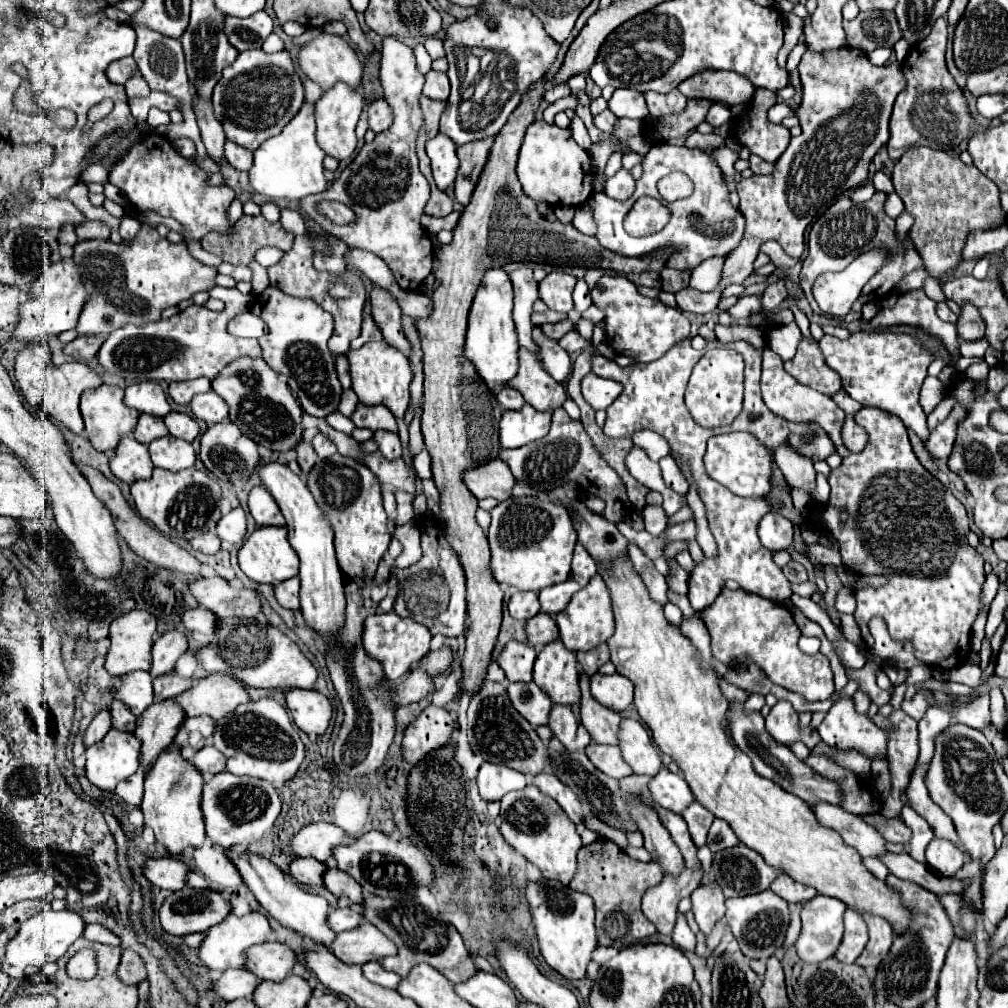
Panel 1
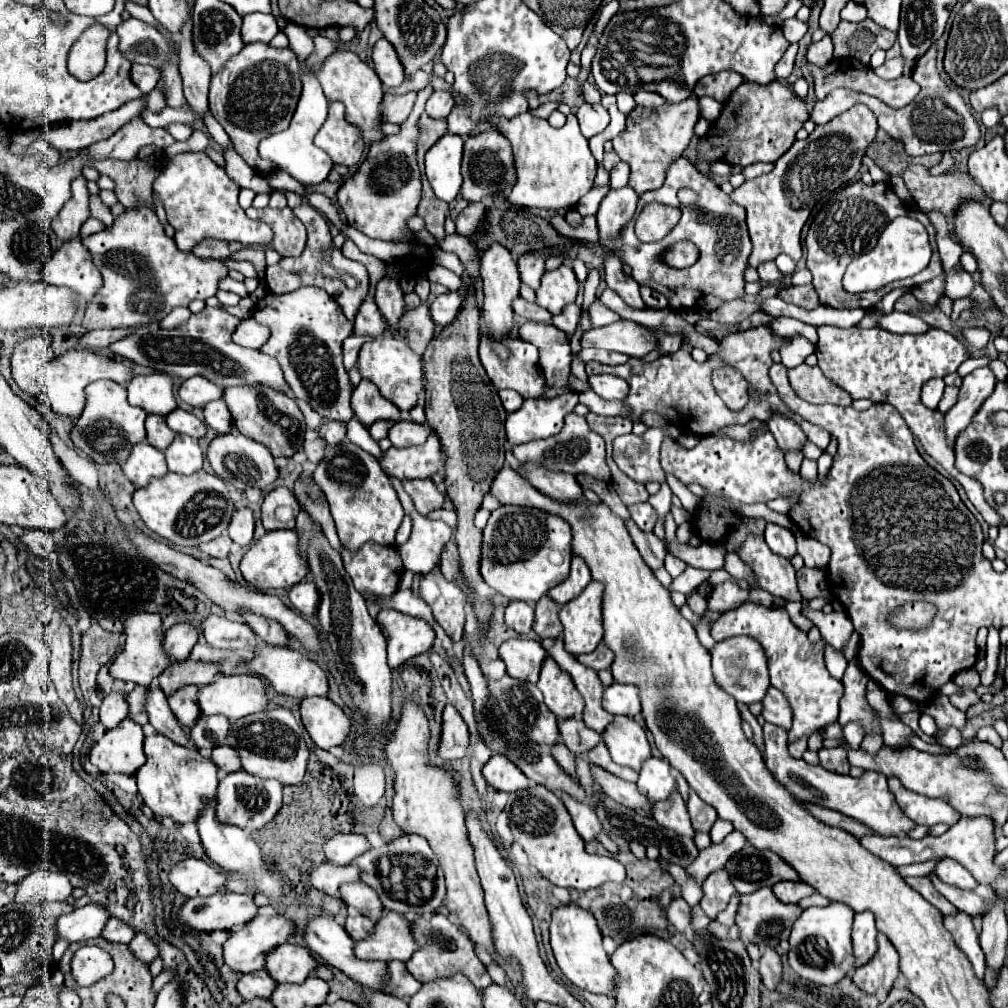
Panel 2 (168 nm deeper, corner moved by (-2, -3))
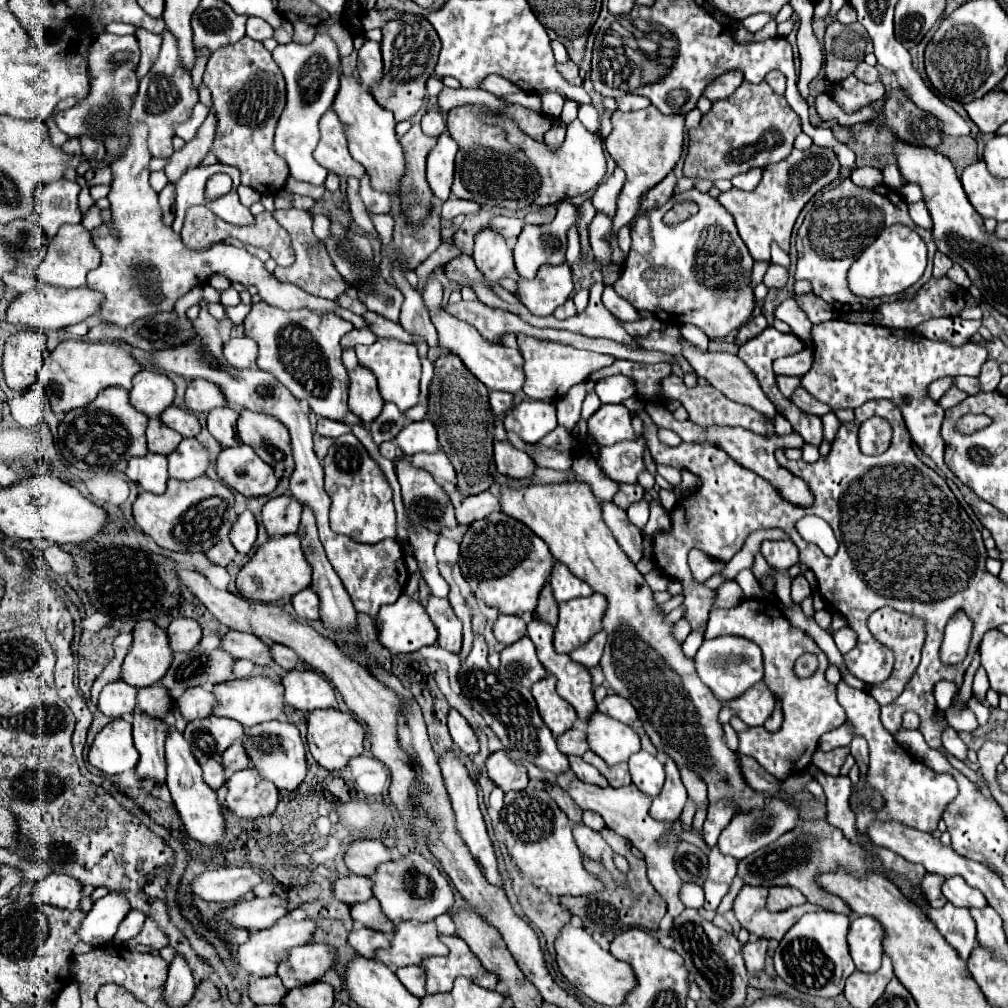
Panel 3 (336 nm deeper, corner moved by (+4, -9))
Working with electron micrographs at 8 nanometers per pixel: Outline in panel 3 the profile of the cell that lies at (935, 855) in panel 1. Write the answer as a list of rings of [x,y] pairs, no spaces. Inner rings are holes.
[[[960,876],[948,878],[942,886],[942,892],[948,898],[948,902],[962,906],[962,908],[984,908],[984,906],[988,906],[984,894],[980,890],[968,886],[964,882],[964,878],[960,878]]]

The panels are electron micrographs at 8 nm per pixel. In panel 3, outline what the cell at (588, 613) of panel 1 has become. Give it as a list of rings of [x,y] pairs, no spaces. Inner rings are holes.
[[[592,594],[588,598],[576,598],[560,604],[560,618],[554,628],[554,648],[560,654],[570,654],[580,644],[588,642],[592,634],[602,630],[602,618],[606,612],[606,598]]]

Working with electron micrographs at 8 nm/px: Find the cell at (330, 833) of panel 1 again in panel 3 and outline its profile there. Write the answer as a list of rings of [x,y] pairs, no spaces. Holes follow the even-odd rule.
[[[360,840],[348,848],[344,860],[350,872],[358,876],[372,876],[376,866],[392,860],[392,854],[380,840]]]

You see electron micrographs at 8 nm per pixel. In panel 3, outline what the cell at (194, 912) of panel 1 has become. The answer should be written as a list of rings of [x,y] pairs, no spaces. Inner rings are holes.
[[[272,894],[268,898],[240,900],[238,904],[228,906],[220,916],[232,926],[256,932],[274,926],[280,918],[288,916],[288,912],[290,912],[288,900]]]

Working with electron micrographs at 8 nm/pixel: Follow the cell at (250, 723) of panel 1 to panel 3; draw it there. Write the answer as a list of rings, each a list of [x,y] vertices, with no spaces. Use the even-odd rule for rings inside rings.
[[[280,720],[256,724],[246,730],[242,742],[250,756],[250,766],[254,766],[262,778],[272,780],[278,790],[296,790],[296,786],[300,786],[306,776],[306,750],[294,724]]]

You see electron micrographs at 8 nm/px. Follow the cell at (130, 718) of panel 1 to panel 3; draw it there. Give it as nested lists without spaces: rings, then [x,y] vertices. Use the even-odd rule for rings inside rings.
[[[160,684],[138,690],[138,708],[154,718],[166,718],[174,710],[174,702]]]

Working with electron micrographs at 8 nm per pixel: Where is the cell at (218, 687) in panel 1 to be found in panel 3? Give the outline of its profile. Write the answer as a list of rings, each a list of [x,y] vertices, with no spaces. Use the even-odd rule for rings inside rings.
[[[252,676],[252,678],[242,678],[242,680],[230,680],[214,686],[214,694],[218,698],[218,708],[214,710],[216,716],[226,716],[242,726],[250,728],[256,726],[264,720],[276,720],[284,714],[286,704],[284,704],[284,686],[280,682],[274,682],[264,676]]]

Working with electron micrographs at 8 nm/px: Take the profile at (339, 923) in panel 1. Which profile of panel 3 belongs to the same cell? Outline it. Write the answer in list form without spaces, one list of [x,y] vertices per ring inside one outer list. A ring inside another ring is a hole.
[[[354,928],[348,936],[350,946],[364,958],[376,958],[378,948],[390,946],[390,936],[384,932],[376,932],[370,928]]]

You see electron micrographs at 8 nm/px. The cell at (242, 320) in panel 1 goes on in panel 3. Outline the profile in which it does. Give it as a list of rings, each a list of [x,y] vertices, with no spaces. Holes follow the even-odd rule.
[[[240,336],[240,338],[232,338],[226,346],[224,346],[224,358],[230,366],[236,366],[236,368],[248,368],[256,362],[256,356],[258,356],[258,348],[256,348],[256,342],[246,338],[246,336]]]

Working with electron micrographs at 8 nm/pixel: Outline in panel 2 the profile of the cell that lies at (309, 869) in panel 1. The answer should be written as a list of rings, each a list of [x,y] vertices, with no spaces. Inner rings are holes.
[[[322,862],[320,866],[314,866],[308,874],[312,886],[328,896],[338,896],[338,886],[342,882],[358,882],[360,870],[352,864],[348,866],[336,866],[330,862]]]

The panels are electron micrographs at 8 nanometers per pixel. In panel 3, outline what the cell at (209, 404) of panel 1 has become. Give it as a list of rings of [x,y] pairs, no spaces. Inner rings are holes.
[[[220,406],[212,412],[208,412],[208,430],[224,448],[240,444],[240,438],[236,434],[238,416],[240,416],[240,412],[232,410],[228,406]]]

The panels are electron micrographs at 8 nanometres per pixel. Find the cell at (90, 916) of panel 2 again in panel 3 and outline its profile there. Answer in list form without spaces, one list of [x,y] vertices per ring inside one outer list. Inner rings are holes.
[[[108,892],[104,898],[94,902],[94,908],[82,920],[82,926],[78,930],[80,940],[92,942],[92,944],[110,942],[114,938],[120,922],[126,918],[126,914],[130,910],[132,908],[128,906],[126,894]]]

